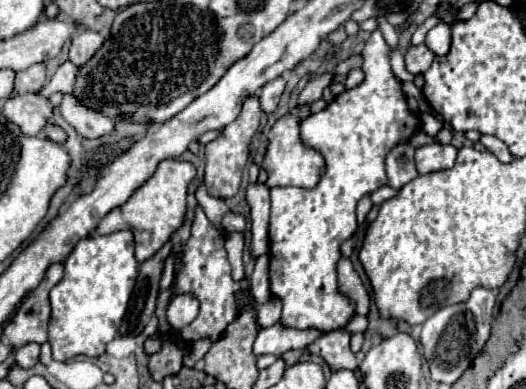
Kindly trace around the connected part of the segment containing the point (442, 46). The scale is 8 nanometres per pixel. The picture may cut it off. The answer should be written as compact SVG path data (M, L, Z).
M437 24L433 26L427 36L425 36L425 46L435 52L437 56L443 56L449 52L449 46L451 46L451 26L449 24Z

